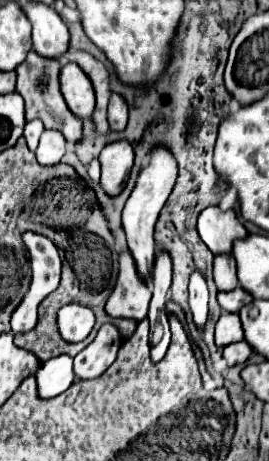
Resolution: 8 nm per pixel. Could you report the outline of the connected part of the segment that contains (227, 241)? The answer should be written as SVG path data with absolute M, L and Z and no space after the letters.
M218 205L216 207L206 207L198 215L198 233L214 255L230 253L232 243L236 239L246 239L248 237L248 231L238 221L234 209L222 211Z

